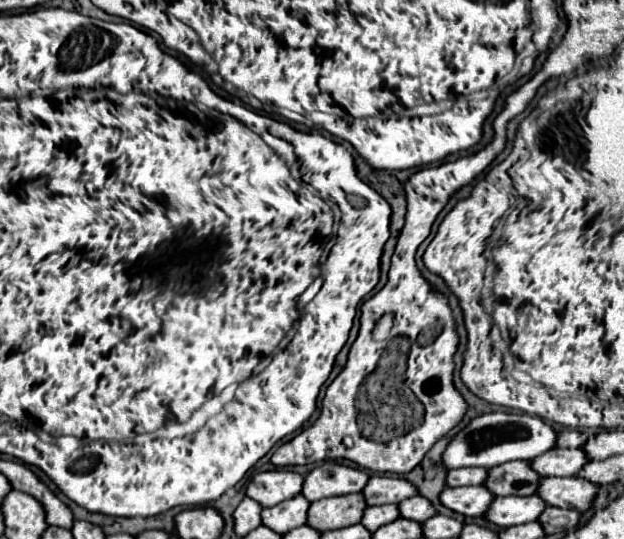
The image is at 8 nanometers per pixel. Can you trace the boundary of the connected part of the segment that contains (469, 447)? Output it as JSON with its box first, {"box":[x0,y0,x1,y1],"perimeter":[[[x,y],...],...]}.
{"box":[441,413,555,469],"perimeter":[[[485,413],[475,419],[467,427],[463,427],[445,447],[441,455],[441,463],[445,469],[457,467],[485,467],[491,469],[501,463],[493,461],[517,461],[517,459],[535,459],[539,453],[555,447],[555,431],[533,415],[513,415],[513,413]]]}

